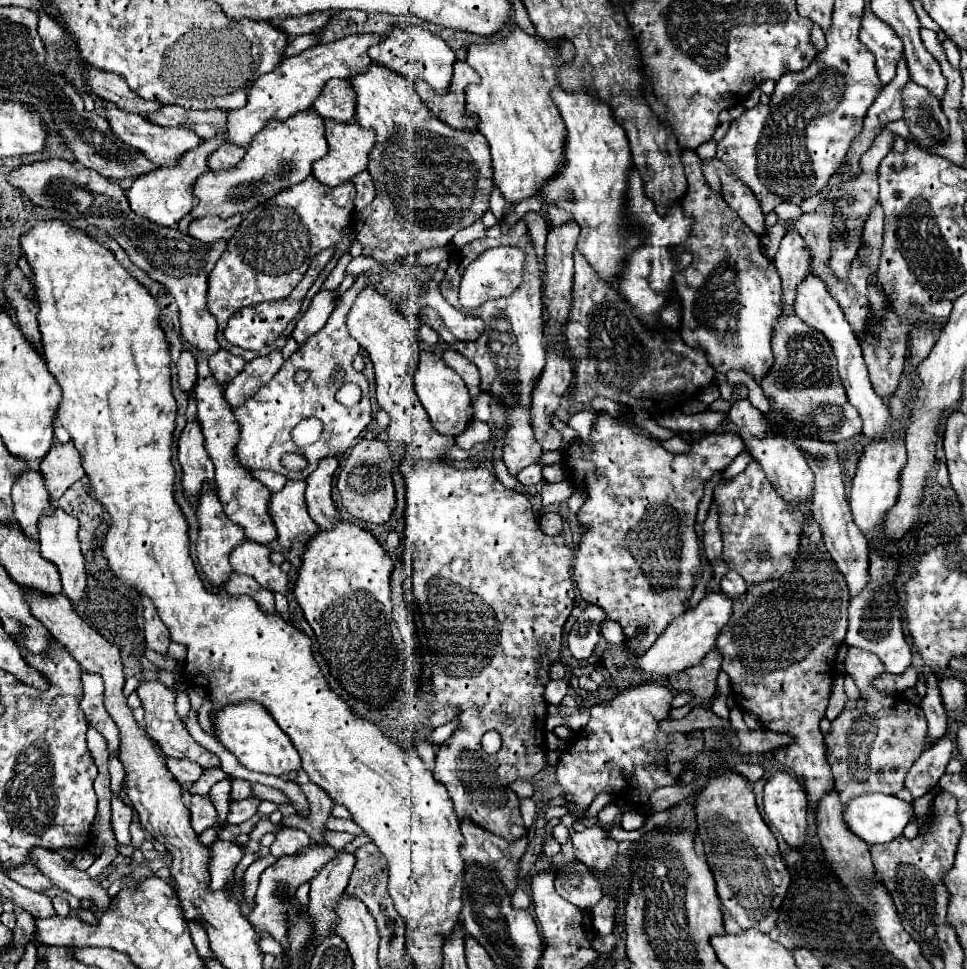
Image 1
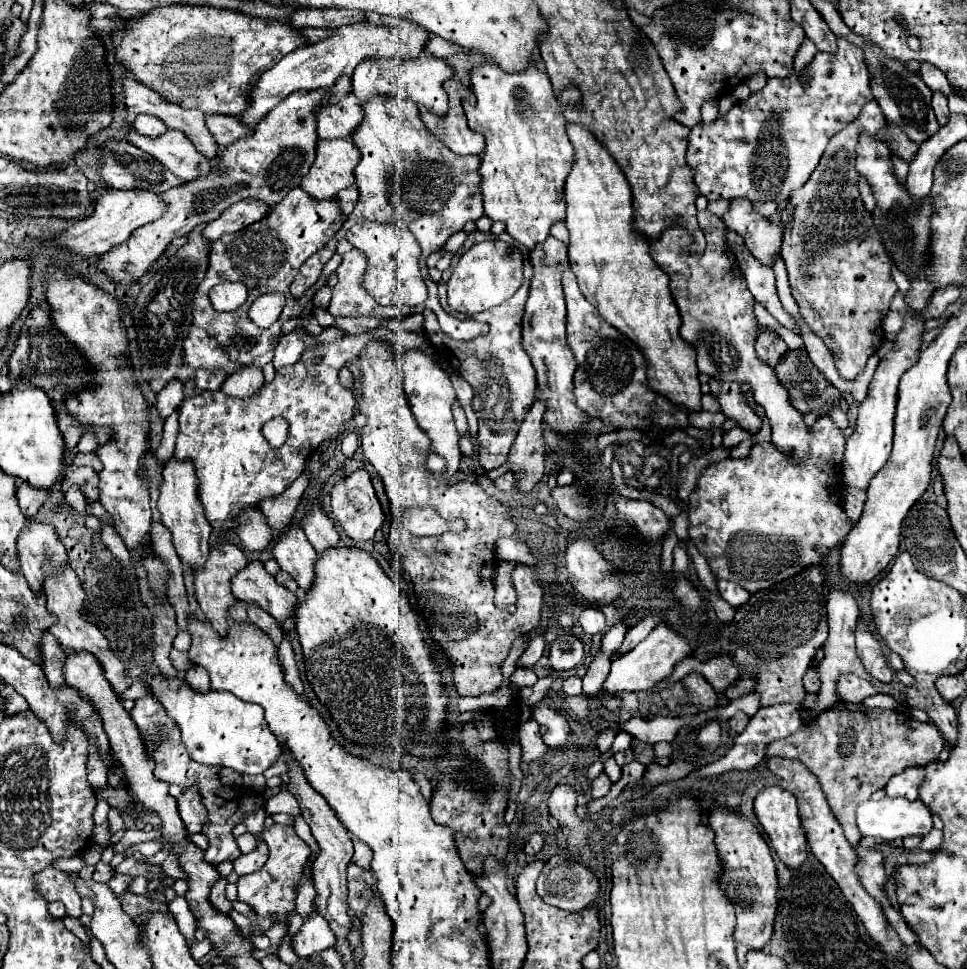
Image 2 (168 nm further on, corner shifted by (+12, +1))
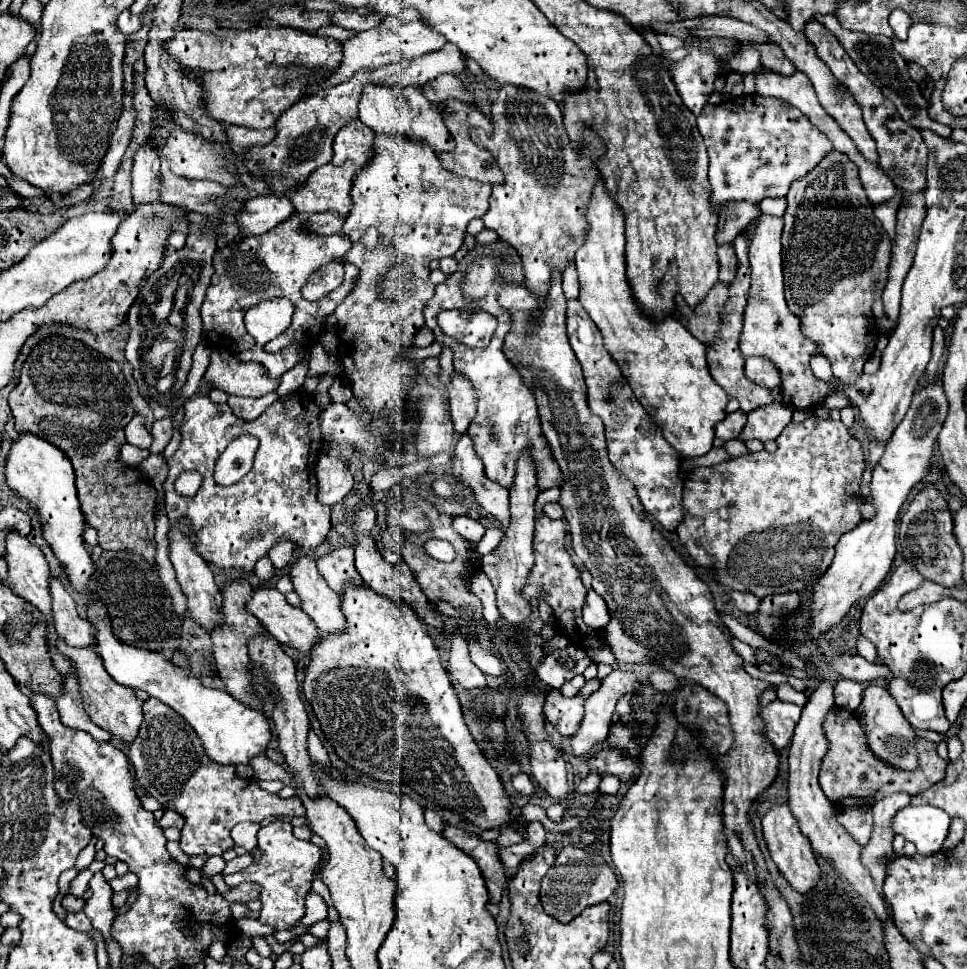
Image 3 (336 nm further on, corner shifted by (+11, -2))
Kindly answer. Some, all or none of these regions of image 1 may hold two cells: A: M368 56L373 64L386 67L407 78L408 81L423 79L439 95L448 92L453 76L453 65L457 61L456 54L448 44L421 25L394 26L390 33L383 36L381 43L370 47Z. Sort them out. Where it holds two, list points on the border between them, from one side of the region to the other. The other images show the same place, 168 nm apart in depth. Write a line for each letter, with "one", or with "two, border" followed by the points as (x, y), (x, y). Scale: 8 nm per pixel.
A: one

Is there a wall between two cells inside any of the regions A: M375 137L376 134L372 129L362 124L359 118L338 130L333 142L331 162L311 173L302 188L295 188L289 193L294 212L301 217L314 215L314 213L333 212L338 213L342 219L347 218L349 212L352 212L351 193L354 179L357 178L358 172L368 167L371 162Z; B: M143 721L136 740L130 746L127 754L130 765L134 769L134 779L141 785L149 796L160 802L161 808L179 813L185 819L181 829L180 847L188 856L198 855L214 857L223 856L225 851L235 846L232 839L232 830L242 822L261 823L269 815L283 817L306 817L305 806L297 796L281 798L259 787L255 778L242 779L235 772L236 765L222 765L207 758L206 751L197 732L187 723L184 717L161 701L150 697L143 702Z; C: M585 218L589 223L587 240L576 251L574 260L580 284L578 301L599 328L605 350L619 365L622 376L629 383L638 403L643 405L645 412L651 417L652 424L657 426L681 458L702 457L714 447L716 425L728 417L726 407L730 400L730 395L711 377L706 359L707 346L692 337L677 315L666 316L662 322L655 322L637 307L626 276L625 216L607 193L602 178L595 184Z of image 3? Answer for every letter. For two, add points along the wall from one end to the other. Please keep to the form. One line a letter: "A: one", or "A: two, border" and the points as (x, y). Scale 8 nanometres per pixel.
A: two, border (329, 164), (336, 166), (350, 160), (359, 170)
B: one
C: one

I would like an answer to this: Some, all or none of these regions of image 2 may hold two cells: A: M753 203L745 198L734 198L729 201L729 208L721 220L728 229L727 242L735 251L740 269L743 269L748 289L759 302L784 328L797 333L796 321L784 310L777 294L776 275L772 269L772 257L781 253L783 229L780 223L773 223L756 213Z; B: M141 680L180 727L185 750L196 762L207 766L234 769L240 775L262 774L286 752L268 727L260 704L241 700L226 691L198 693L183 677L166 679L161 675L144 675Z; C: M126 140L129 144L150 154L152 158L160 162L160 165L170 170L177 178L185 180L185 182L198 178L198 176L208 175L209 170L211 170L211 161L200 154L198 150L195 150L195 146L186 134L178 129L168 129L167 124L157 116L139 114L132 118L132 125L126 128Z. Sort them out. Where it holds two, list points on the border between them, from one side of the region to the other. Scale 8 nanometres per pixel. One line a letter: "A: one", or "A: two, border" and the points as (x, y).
A: two, border (729, 231), (737, 233), (745, 246), (763, 263), (771, 267)
B: one
C: two, border (132, 124), (143, 135), (161, 135), (168, 129)

